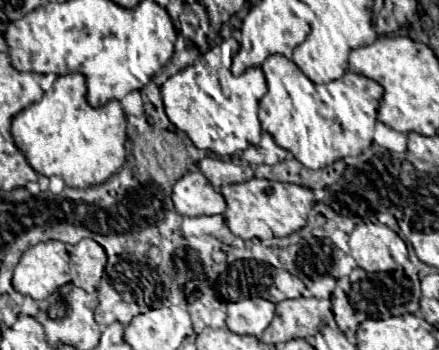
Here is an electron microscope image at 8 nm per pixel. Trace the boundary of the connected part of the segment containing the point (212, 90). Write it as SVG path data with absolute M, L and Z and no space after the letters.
M233 37L225 39L161 85L161 97L169 121L185 131L197 149L213 151L219 157L245 151L261 139L257 103L267 93L267 83L259 67L251 67L239 77L231 75L232 58L239 47Z

